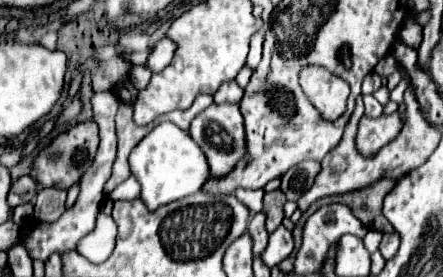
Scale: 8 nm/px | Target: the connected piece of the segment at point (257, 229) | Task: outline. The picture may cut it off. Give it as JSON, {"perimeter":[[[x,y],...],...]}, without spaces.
{"perimeter":[[[258,212],[258,214],[254,214],[254,218],[250,220],[250,226],[248,226],[248,234],[252,236],[252,244],[254,244],[252,246],[254,256],[260,256],[260,252],[268,244],[268,232],[264,228],[264,220],[266,220],[266,216],[262,212]]]}

